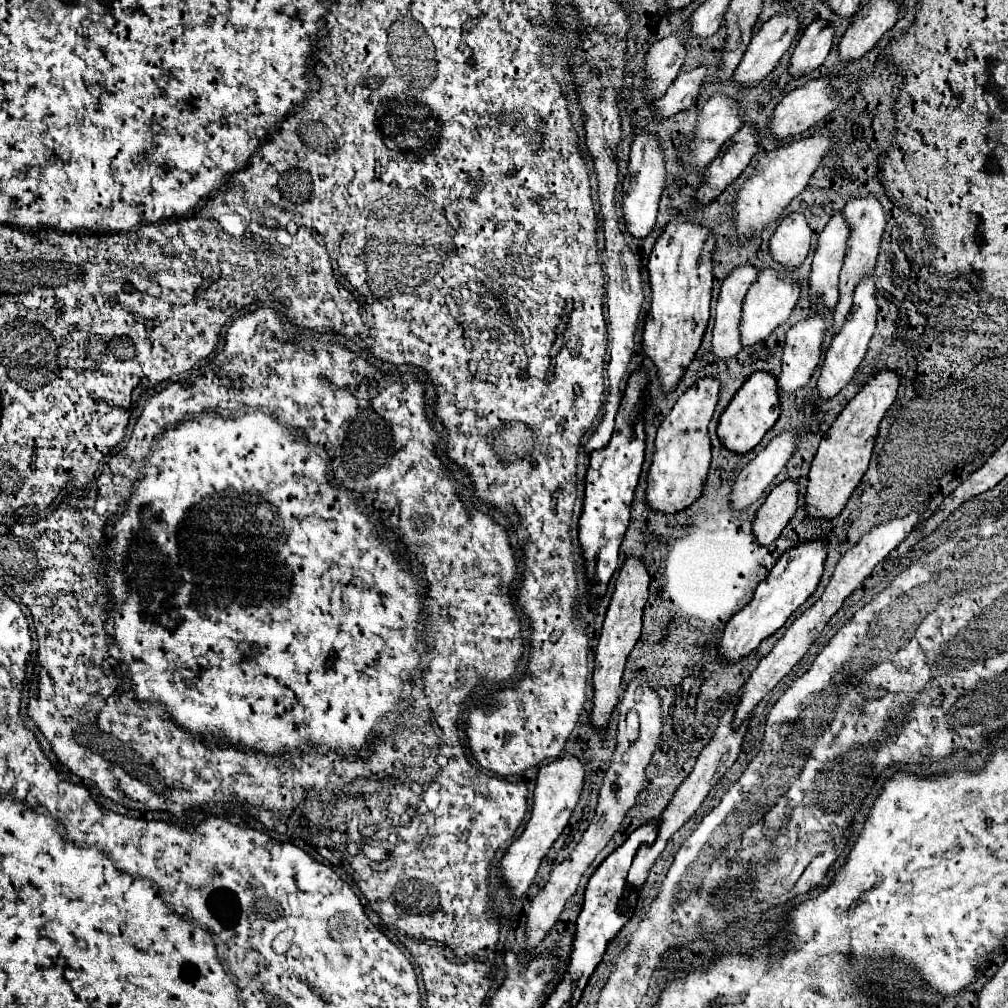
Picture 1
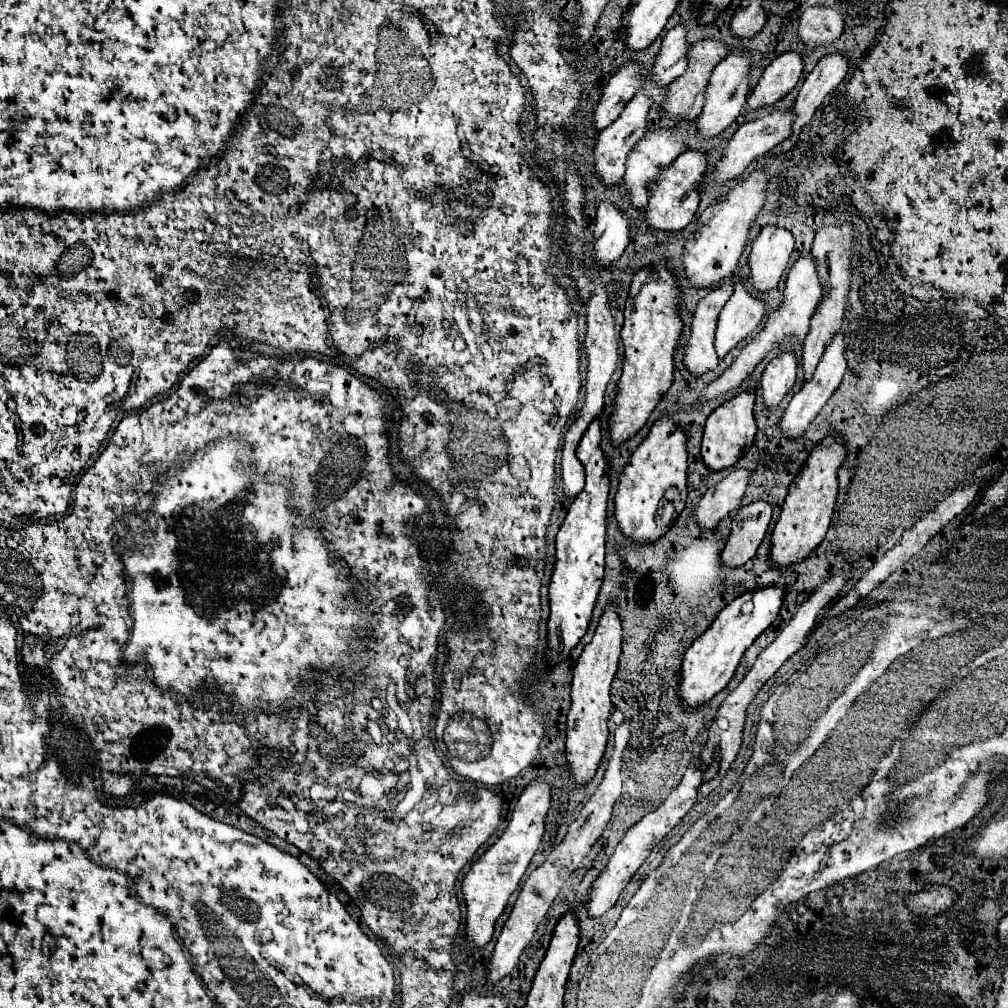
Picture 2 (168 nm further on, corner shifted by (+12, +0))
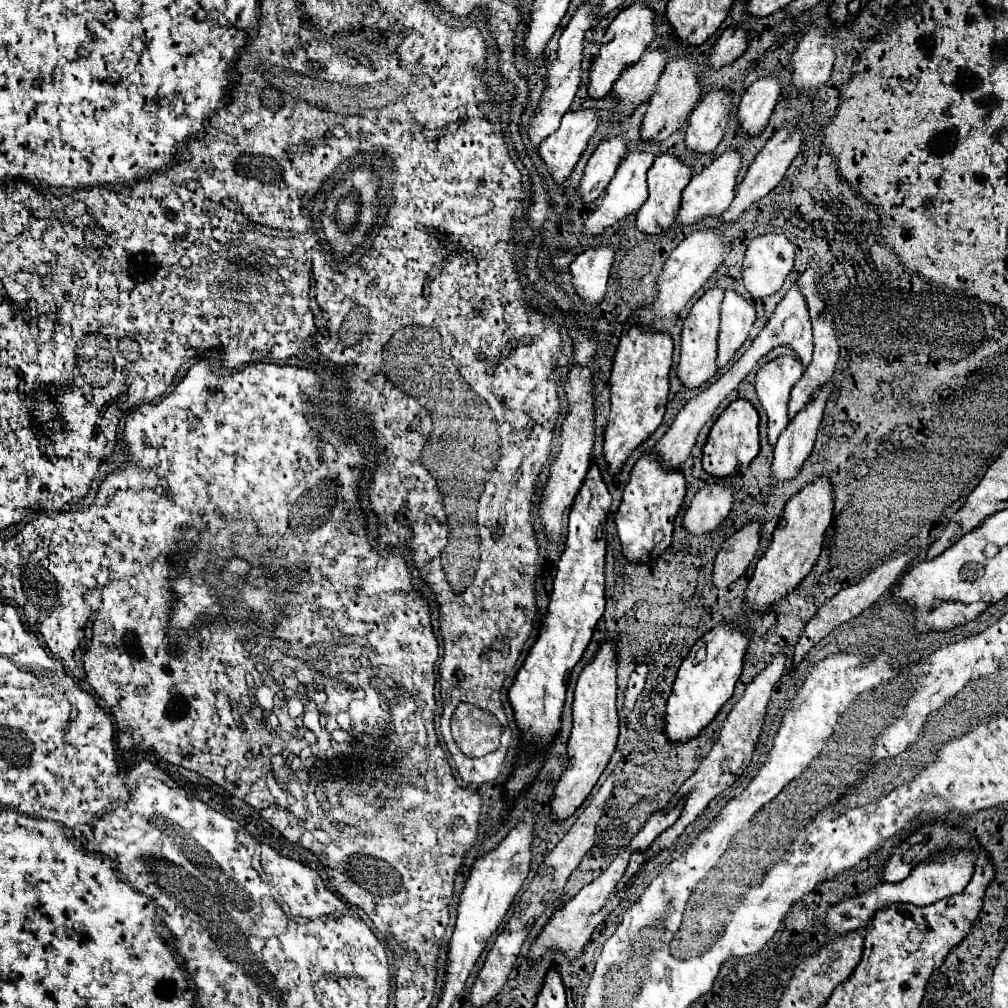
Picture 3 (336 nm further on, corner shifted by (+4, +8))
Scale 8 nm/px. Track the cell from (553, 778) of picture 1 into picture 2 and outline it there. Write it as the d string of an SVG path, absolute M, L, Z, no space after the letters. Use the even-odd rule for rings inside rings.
M535 780L531 786L527 786L515 804L511 822L505 828L505 832L465 874L465 878L461 882L461 890L463 890L465 906L467 906L465 940L471 944L471 948L479 950L481 946L485 946L491 940L497 918L503 914L503 910L509 902L509 896L517 890L533 854L539 848L541 836L545 832L545 816L547 816L549 804L551 804L551 796L549 796L547 782Z

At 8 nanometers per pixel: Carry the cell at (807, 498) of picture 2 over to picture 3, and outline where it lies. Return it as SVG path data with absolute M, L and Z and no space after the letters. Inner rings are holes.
M819 476L815 482L805 484L787 504L781 514L781 520L773 532L773 540L769 550L761 556L755 566L753 578L747 590L747 604L757 610L765 610L765 606L773 604L785 592L791 592L813 568L819 558L825 530L831 524L833 516L833 484L827 476Z

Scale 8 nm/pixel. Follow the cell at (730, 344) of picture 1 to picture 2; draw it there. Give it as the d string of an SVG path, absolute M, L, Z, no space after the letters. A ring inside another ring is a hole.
M723 284L715 290L711 290L695 308L693 322L691 322L691 334L683 352L683 364L693 376L703 376L705 372L711 372L717 368L719 358L713 348L715 340L715 326L717 316L721 308L725 306L725 300L729 300L733 292L731 284Z

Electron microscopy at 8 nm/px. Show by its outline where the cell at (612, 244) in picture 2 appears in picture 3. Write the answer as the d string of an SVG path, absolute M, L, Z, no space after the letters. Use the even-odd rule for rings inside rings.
M609 242L581 252L569 266L577 294L591 308L595 308L605 296L605 284L613 262L615 262L615 246Z

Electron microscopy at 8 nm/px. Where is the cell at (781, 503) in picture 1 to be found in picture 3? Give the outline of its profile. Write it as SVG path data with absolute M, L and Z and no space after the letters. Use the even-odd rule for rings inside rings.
M751 520L733 532L719 550L713 568L713 584L725 588L745 574L761 544L761 522Z

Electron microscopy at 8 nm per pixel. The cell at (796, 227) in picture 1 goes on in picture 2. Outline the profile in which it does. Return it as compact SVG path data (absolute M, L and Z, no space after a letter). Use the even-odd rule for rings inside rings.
M767 226L751 244L749 254L749 278L757 292L773 290L791 258L795 240L789 230Z

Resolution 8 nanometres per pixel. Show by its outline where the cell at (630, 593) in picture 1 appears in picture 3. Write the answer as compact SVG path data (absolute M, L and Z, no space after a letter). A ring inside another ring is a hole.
M605 640L593 660L583 668L575 686L575 700L573 700L573 730L567 742L569 766L563 772L553 798L551 798L551 812L555 818L563 820L571 816L583 800L591 794L593 786L597 784L601 772L605 770L609 758L613 756L615 742L619 736L619 716L617 716L617 654L615 642Z

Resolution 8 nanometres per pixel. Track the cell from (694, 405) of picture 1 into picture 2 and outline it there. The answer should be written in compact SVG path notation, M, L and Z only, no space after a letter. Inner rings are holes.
M663 416L659 422L653 424L647 438L639 444L639 448L631 454L629 464L623 468L619 478L619 490L615 494L615 520L623 536L639 544L651 544L659 540L669 526L661 528L655 524L657 506L669 488L677 488L683 506L687 498L687 434L673 424L671 416Z

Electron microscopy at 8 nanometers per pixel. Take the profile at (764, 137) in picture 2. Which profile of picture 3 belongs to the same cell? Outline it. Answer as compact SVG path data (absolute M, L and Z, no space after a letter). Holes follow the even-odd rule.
M727 150L721 156L713 160L709 168L705 168L701 174L695 174L687 188L683 190L683 200L681 200L681 212L677 214L677 226L679 224L693 224L697 220L703 220L705 216L719 216L723 214L733 198L735 198L735 186L737 186L737 174L743 164L743 154L741 150Z

